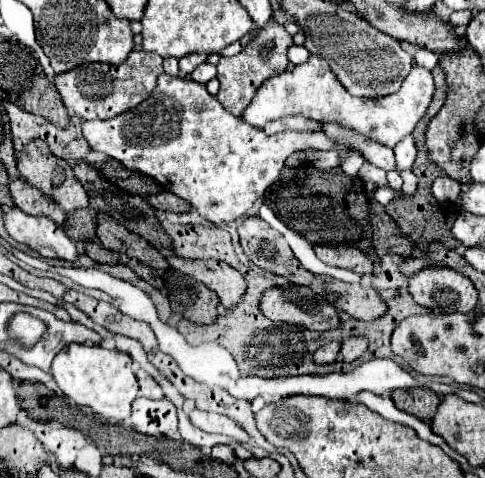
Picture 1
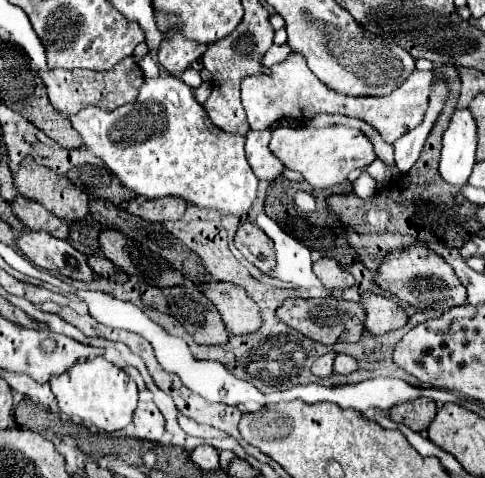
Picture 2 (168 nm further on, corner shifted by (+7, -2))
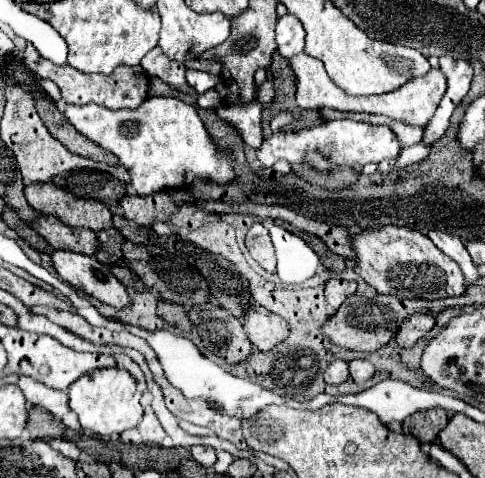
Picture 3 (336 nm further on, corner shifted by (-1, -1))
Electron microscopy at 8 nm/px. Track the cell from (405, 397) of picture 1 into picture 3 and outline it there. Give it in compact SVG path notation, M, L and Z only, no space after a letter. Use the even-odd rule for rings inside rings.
M428 409L428 411L418 411L416 415L410 415L402 423L402 431L406 435L416 437L420 443L432 443L440 429L444 429L448 423L448 415L444 409Z

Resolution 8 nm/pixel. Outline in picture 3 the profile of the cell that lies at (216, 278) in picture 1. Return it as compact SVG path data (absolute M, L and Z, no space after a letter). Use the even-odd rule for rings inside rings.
M250 305L244 313L244 331L250 343L260 351L270 351L290 333L288 323L282 317L256 305Z

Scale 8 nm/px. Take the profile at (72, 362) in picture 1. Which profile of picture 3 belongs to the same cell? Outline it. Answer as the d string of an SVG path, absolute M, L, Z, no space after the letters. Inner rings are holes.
M106 367L88 375L82 375L72 387L68 387L68 397L70 397L70 409L78 415L82 431L100 435L100 437L110 437L110 435L120 435L126 429L132 429L140 423L142 419L142 405L140 397L142 393L138 391L136 379L118 367Z

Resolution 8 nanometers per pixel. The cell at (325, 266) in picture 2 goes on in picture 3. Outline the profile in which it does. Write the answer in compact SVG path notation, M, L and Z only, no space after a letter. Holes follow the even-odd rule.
M334 277L334 279L330 279L328 283L326 283L326 301L328 301L328 305L330 305L330 309L338 309L342 303L344 303L344 299L348 297L348 295L354 295L356 293L356 281L344 281L344 279L340 279L340 277Z

